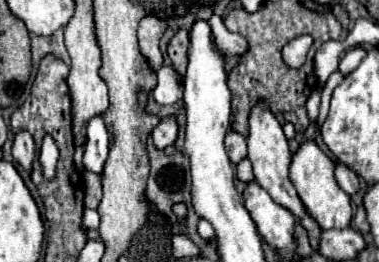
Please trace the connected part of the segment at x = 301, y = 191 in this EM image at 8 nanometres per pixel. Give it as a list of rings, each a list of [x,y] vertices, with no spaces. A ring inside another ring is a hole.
[[[305,141],[299,147],[299,151],[293,155],[289,171],[291,171],[291,183],[295,185],[297,195],[301,197],[307,213],[319,223],[319,227],[323,231],[349,227],[351,217],[353,217],[351,199],[335,181],[335,175],[333,175],[335,163],[333,163],[333,159],[329,159],[315,141]]]

